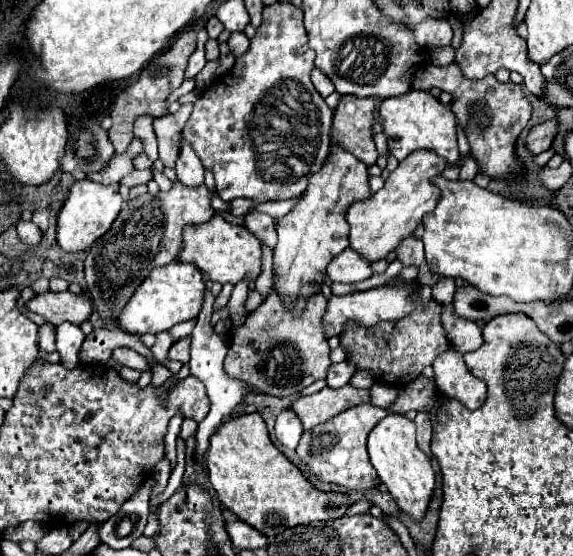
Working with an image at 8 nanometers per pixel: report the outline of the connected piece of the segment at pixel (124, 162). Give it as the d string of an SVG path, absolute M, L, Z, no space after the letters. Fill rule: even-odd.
M135 137L125 153L115 154L105 169L100 172L89 173L87 177L92 181L106 185L119 183L119 179L133 169L131 159L133 159L137 153L141 153L141 151L143 151L143 141Z

